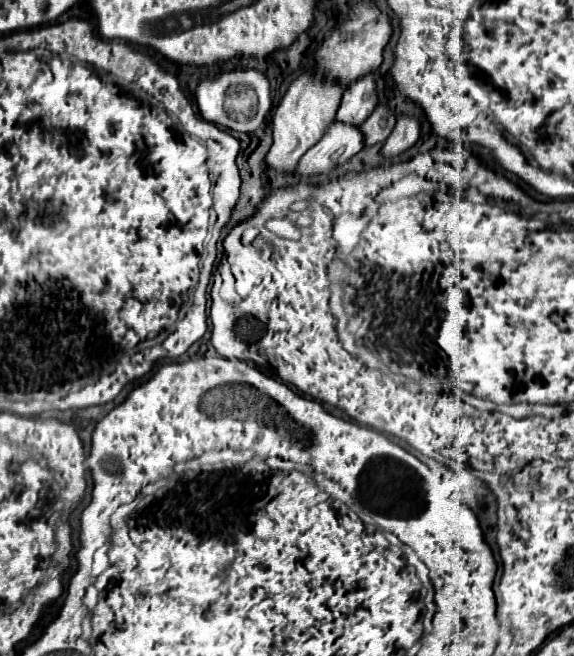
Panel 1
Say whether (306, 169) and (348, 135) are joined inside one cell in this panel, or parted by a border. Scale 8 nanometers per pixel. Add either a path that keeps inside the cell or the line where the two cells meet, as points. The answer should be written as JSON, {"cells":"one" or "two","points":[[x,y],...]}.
{"cells":"one","points":[[324,150]]}

